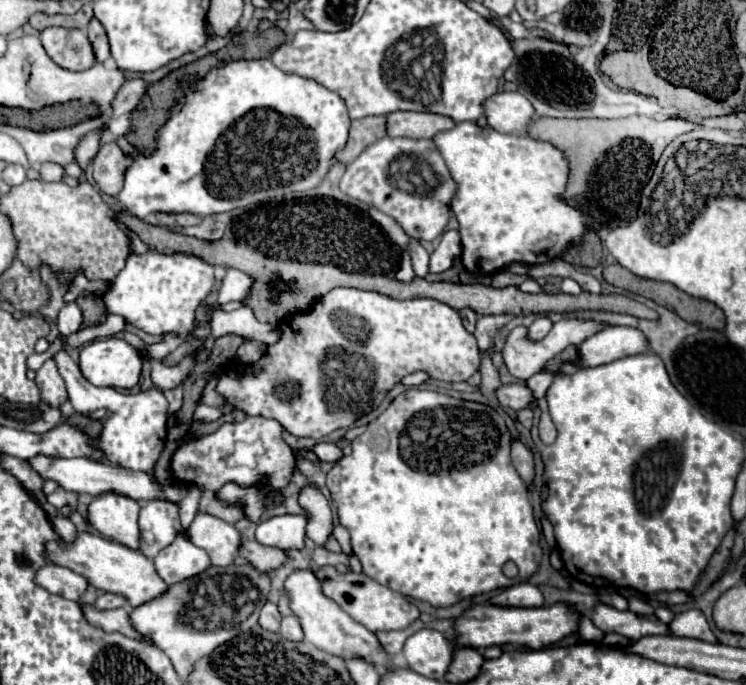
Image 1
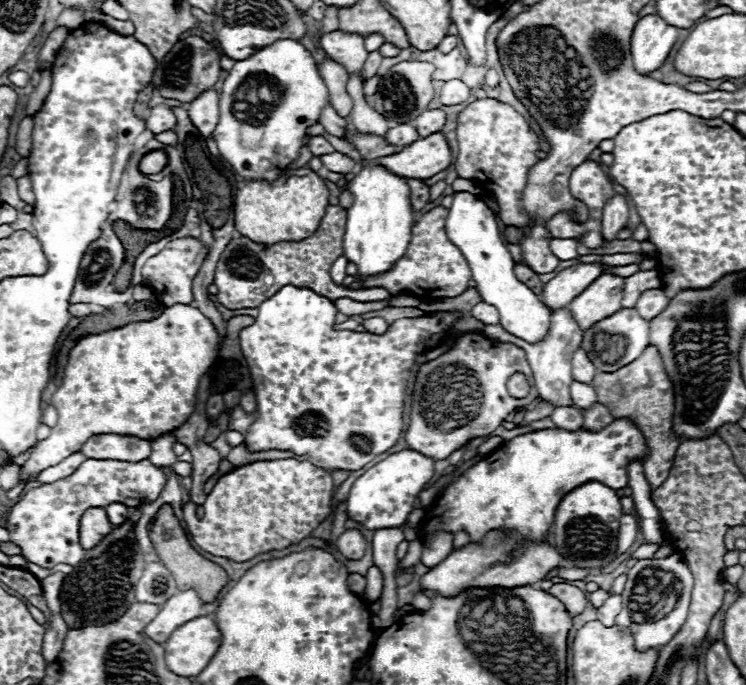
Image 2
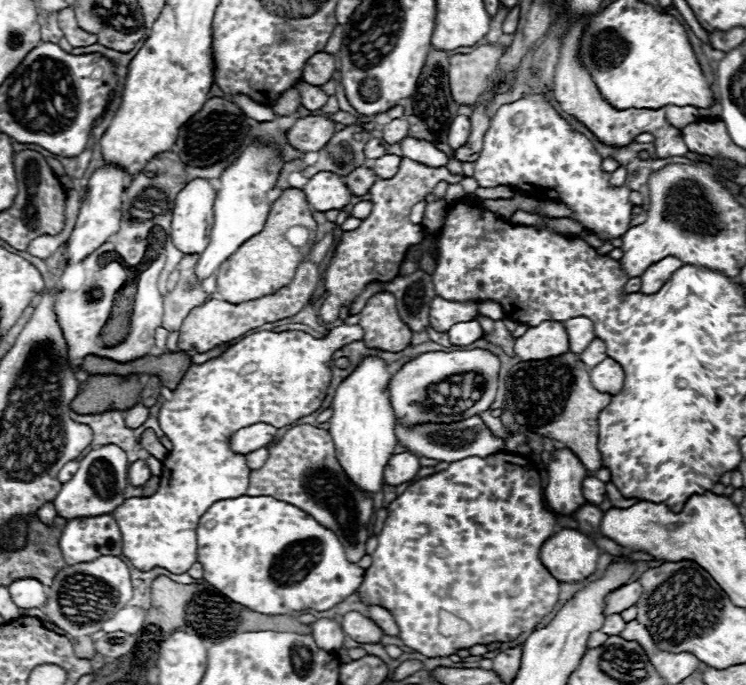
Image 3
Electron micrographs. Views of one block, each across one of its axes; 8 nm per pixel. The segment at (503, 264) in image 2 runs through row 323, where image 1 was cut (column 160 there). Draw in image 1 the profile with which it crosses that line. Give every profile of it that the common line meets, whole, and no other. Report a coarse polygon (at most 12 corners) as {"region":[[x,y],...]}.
{"region":[[178,504],[140,510],[140,552],[154,558],[182,532]]}

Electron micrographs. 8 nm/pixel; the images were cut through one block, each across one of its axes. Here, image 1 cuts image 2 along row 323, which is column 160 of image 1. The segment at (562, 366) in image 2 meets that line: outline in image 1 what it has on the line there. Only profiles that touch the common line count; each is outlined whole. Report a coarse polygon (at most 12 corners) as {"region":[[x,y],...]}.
{"region":[[184,534],[160,550],[154,566],[168,584],[210,568]]}

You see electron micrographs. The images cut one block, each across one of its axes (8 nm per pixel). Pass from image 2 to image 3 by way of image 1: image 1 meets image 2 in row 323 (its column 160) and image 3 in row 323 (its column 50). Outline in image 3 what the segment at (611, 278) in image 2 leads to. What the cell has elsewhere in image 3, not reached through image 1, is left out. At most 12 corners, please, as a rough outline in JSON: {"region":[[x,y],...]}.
{"region":[[562,322],[530,326],[516,338],[520,360],[544,360],[570,348]]}

